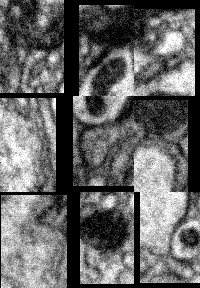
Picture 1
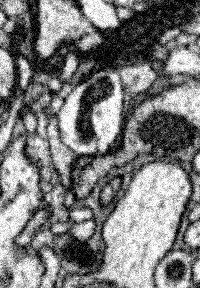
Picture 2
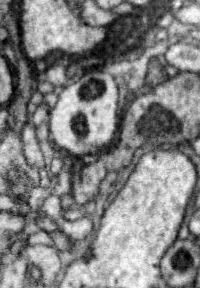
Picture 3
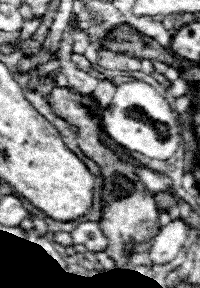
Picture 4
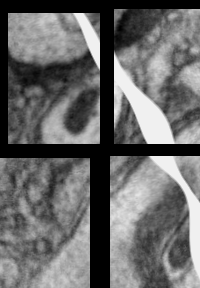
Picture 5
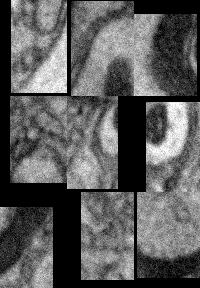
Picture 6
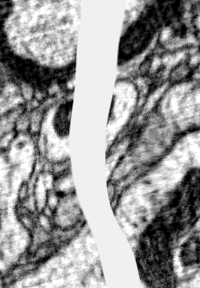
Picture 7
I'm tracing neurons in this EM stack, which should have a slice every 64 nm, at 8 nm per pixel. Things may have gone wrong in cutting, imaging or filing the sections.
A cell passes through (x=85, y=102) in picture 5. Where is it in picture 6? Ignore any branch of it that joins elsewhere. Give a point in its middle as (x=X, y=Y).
(x=158, y=133)

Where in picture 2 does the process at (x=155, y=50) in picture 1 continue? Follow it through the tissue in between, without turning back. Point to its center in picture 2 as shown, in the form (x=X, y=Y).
(x=182, y=61)

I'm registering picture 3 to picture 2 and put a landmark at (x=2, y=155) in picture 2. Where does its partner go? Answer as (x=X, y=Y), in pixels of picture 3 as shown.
(x=0, y=158)

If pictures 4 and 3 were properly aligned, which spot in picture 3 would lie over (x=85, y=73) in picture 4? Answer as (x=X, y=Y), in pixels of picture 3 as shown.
(x=53, y=182)

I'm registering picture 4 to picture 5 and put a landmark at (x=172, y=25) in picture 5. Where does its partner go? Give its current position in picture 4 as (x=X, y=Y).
(x=197, y=210)

